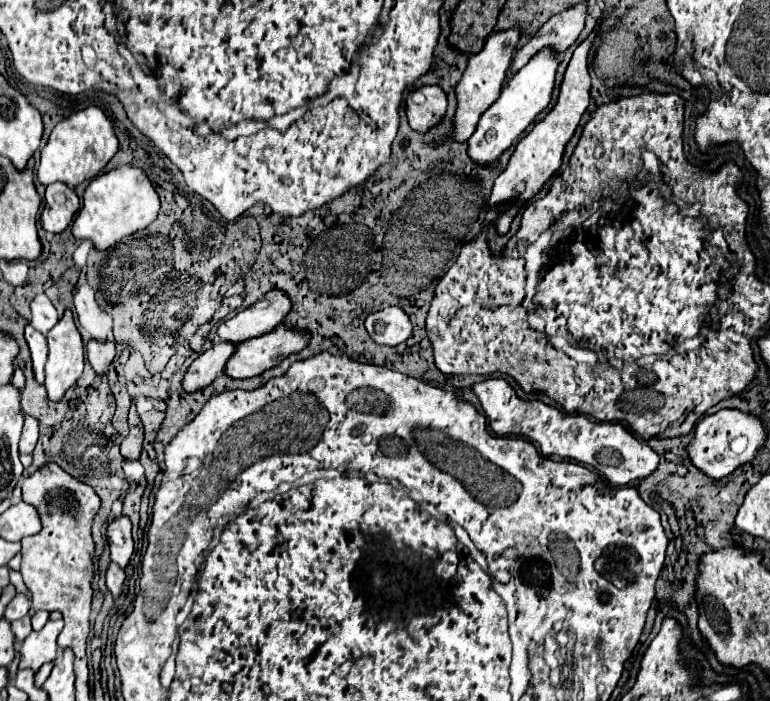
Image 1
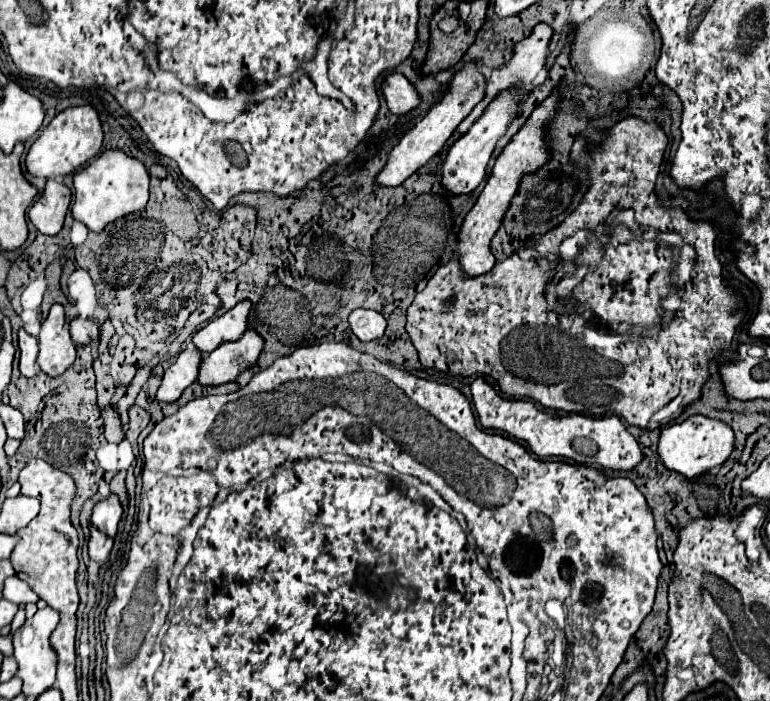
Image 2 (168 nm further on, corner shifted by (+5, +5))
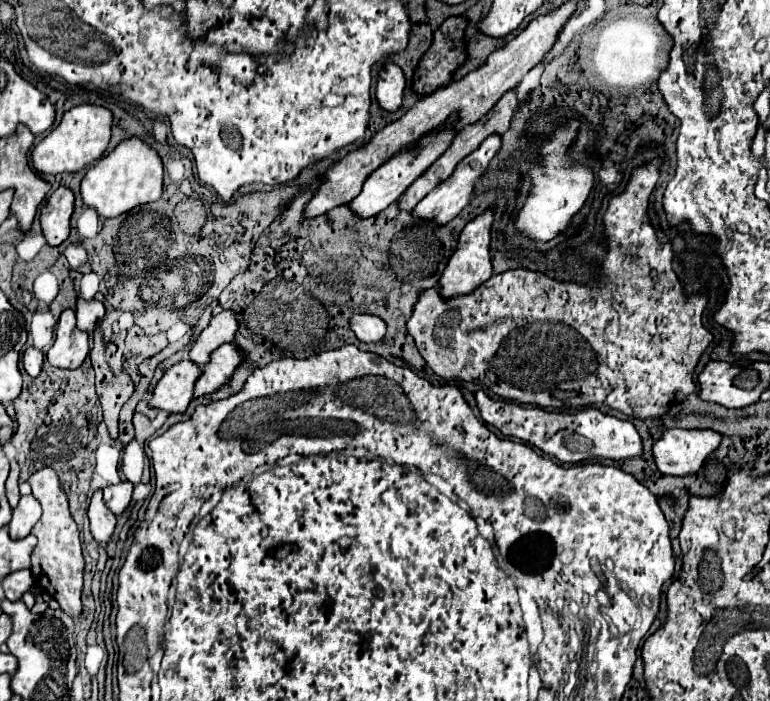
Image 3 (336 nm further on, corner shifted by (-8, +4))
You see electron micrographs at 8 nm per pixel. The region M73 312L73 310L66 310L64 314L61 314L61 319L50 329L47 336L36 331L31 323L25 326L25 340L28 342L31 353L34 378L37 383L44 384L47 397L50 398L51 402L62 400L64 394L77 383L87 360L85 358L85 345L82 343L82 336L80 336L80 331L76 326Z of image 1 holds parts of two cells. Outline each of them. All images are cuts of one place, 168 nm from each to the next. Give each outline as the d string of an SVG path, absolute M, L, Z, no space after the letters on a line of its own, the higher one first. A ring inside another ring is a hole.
M66 310L64 314L61 314L61 319L47 334L49 353L45 365L44 386L47 391L47 397L50 398L51 402L62 400L64 394L77 383L82 371L84 371L84 363L87 360L85 358L85 345L82 343L82 336L80 336L80 331L76 326L73 312L73 310Z
M31 323L25 326L25 340L28 342L31 353L32 367L34 371L34 378L37 383L45 383L45 365L49 348L47 345L47 336L39 333L34 329Z

